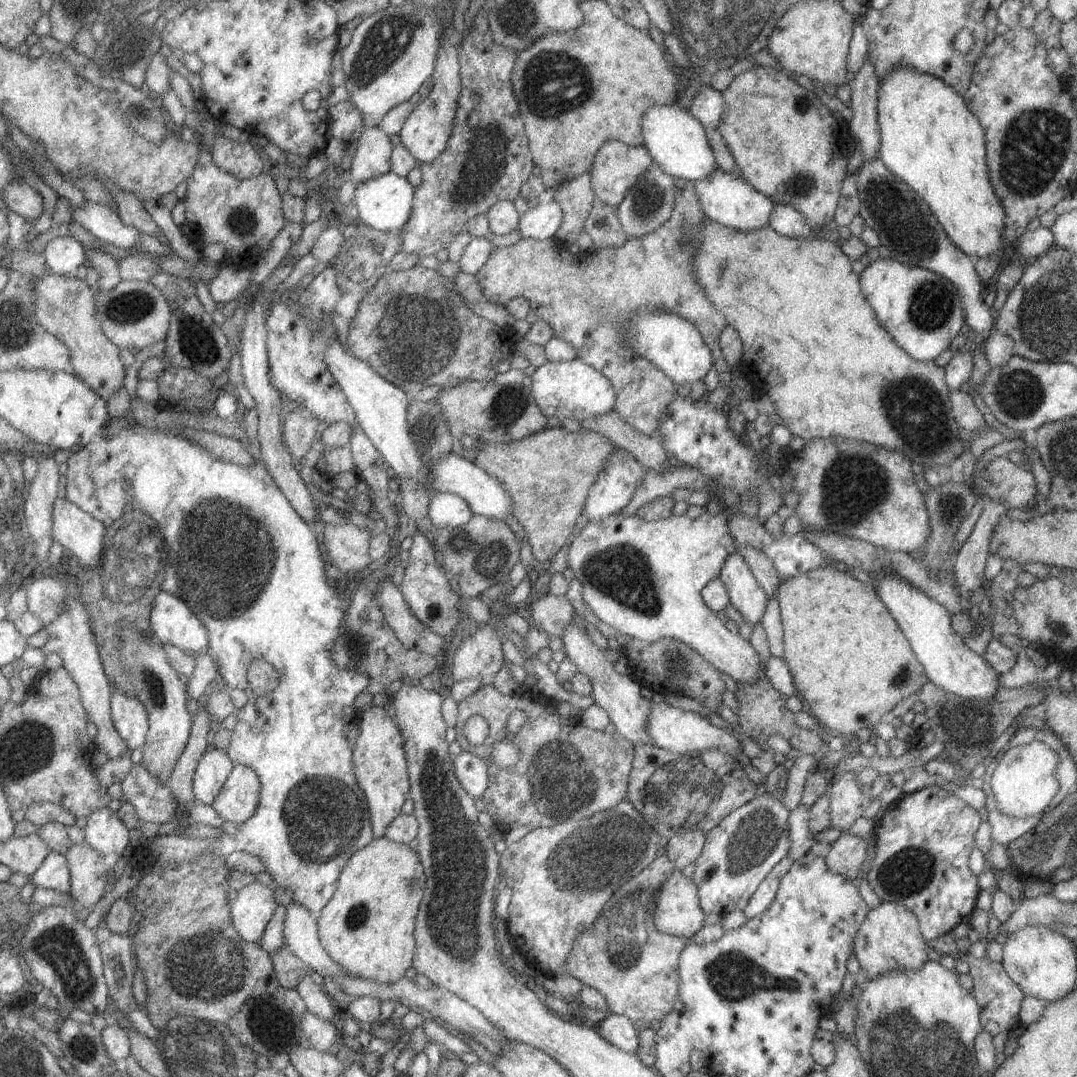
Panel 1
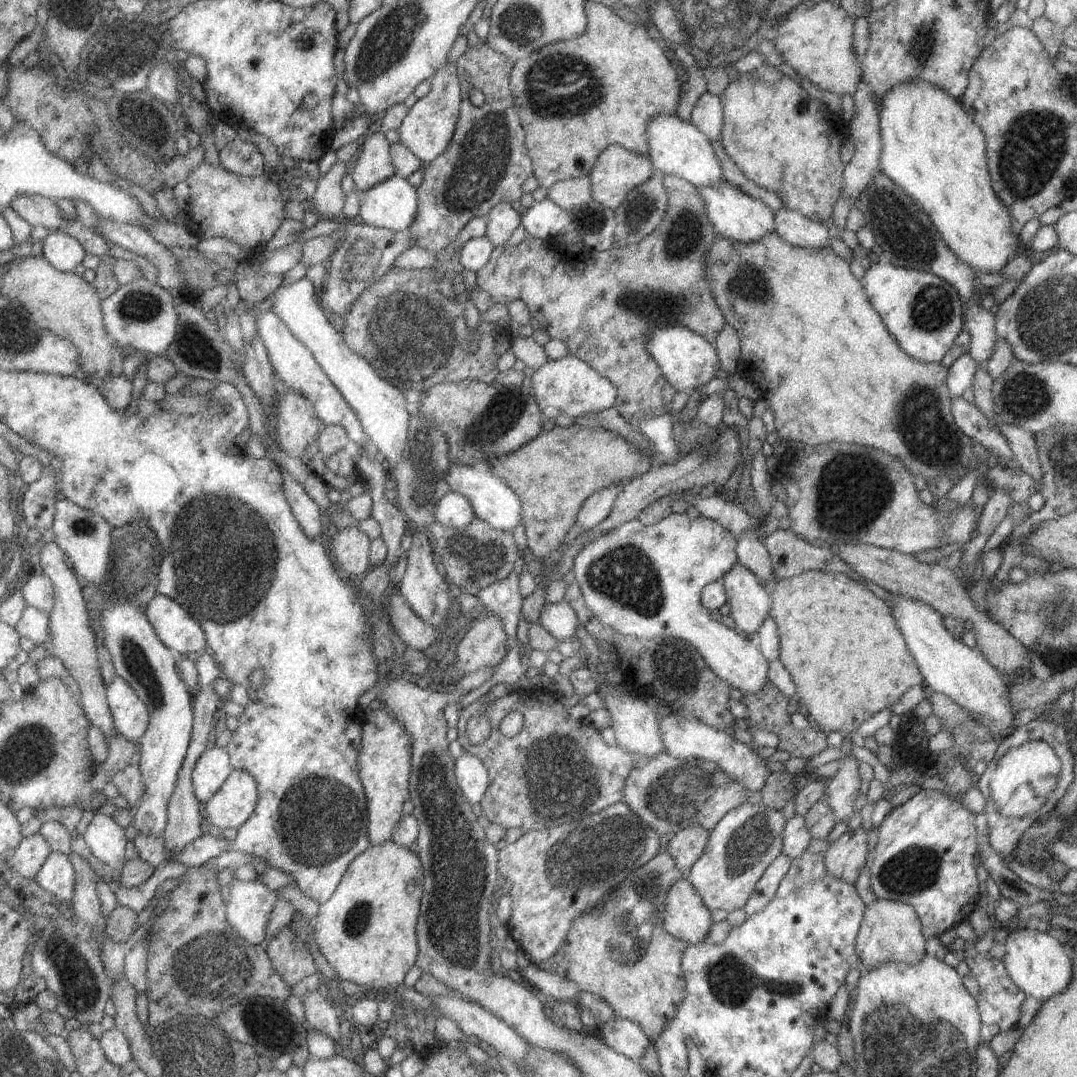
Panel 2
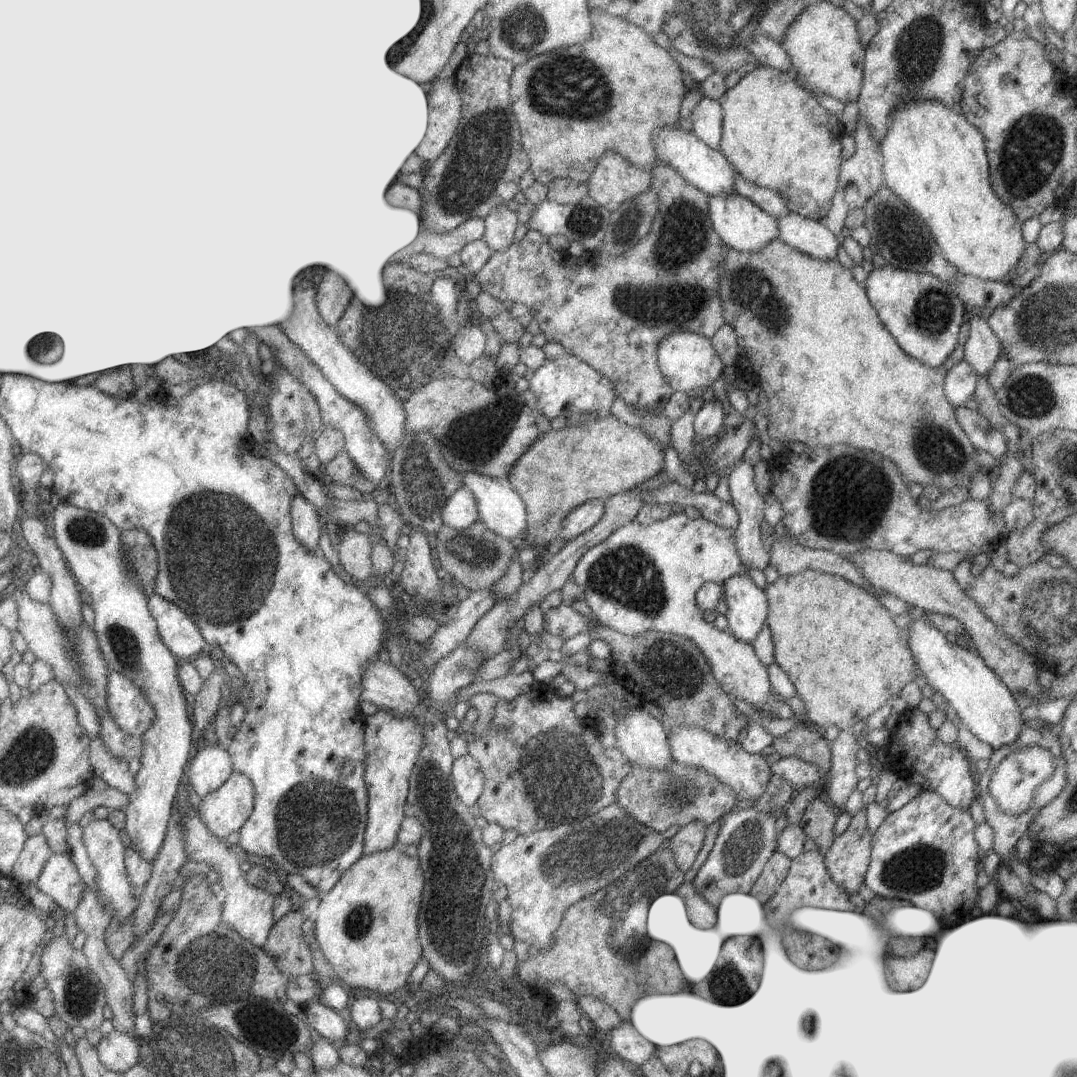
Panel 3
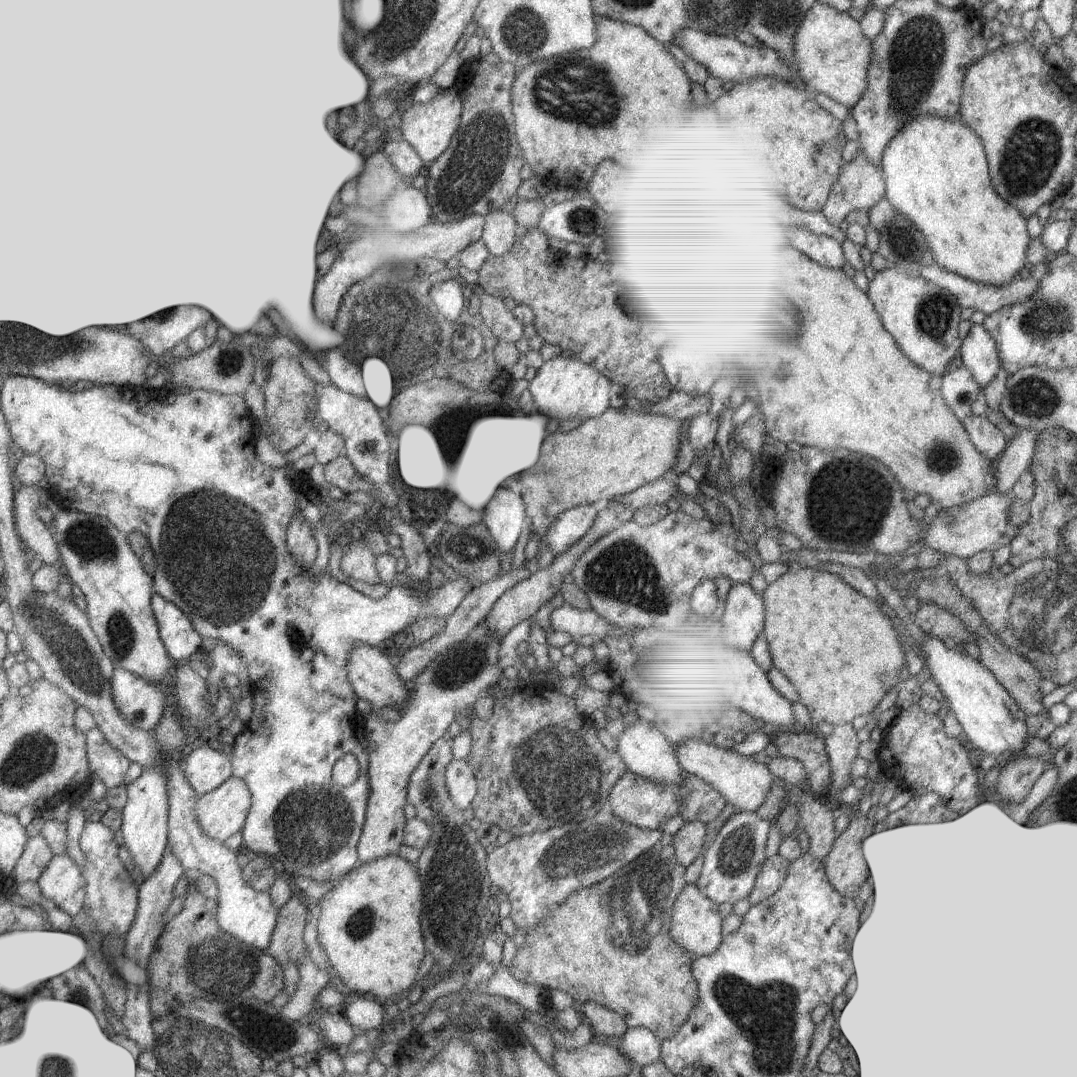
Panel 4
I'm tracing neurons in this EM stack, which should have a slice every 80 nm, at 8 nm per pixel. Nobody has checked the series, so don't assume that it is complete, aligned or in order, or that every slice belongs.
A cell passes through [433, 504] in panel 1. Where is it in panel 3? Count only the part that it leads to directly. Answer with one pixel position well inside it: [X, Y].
[460, 511]

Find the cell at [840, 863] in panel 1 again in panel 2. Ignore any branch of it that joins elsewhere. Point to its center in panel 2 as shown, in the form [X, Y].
[844, 859]

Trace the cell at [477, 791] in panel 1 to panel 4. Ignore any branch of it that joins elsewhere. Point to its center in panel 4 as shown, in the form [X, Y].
[460, 781]

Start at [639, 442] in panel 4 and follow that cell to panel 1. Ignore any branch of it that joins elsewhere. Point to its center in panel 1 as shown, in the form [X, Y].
[548, 474]

